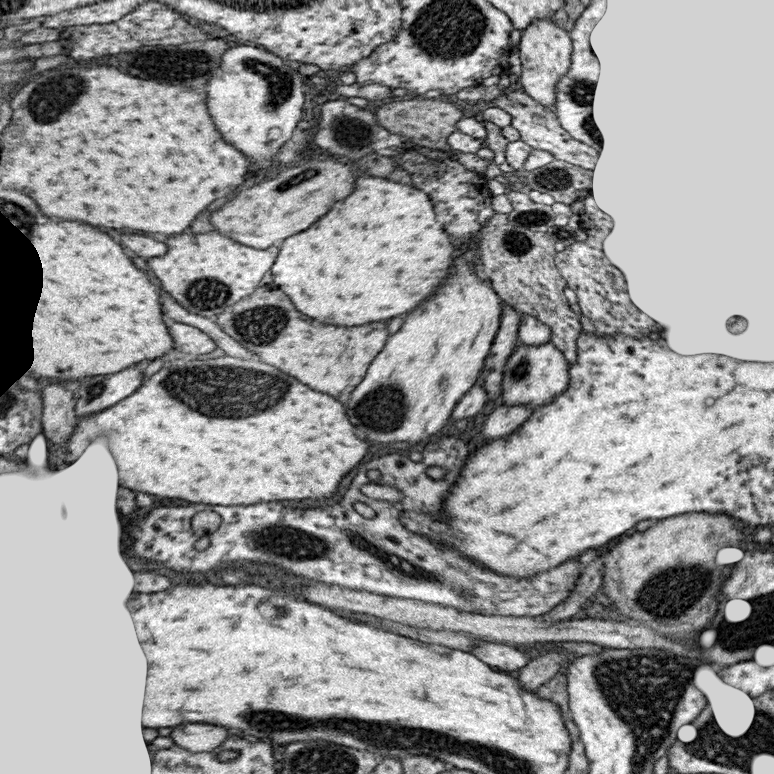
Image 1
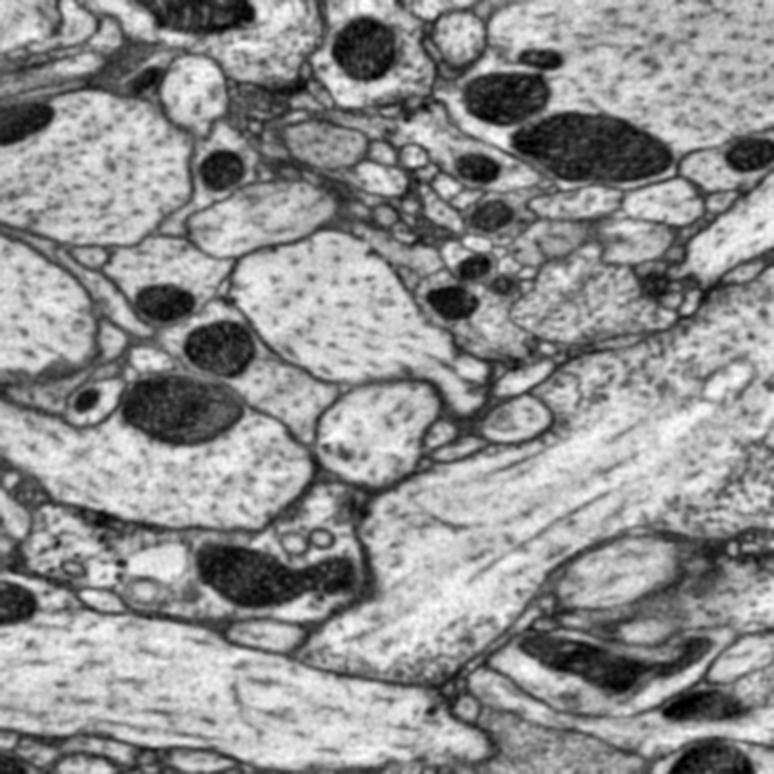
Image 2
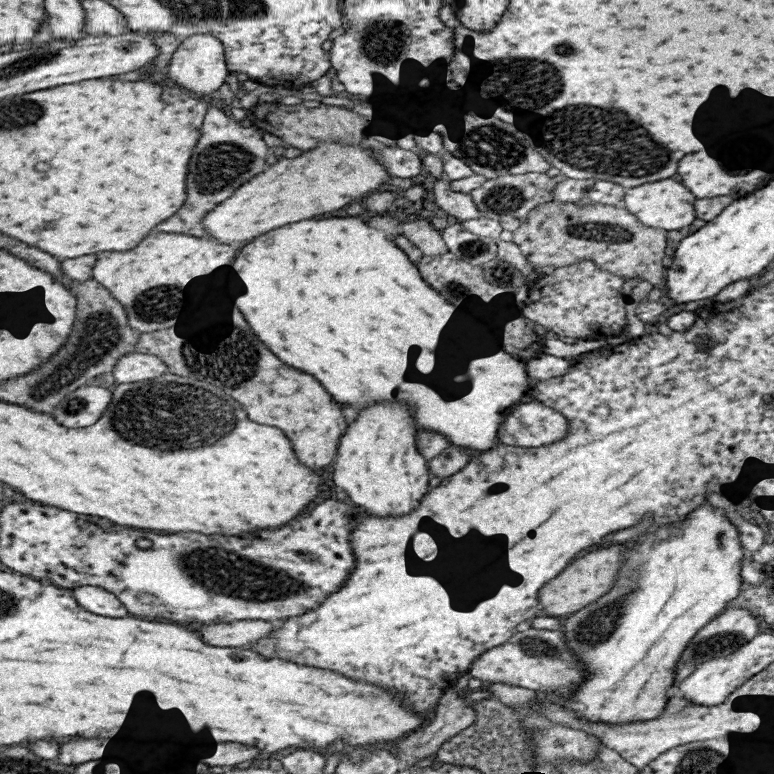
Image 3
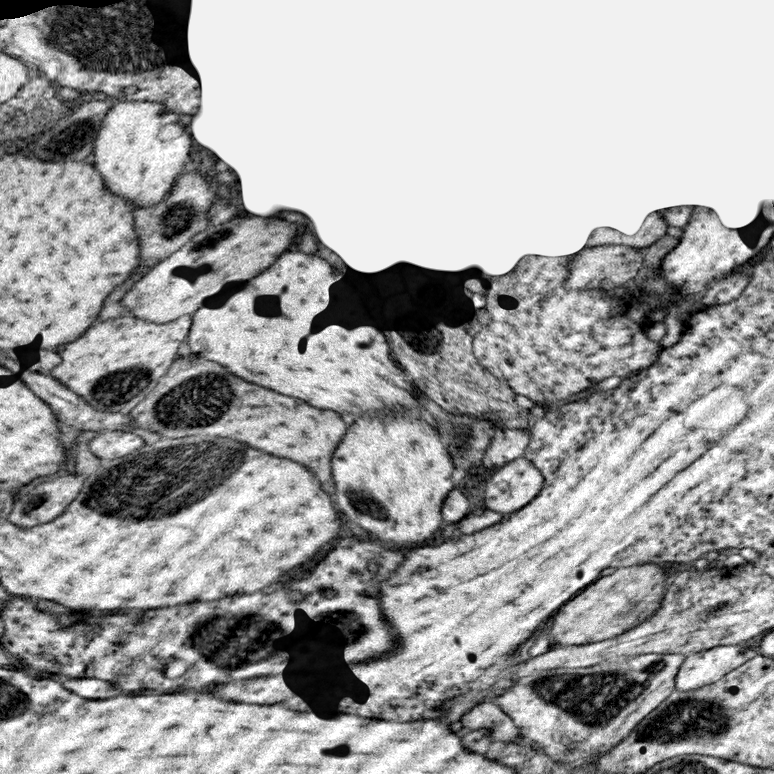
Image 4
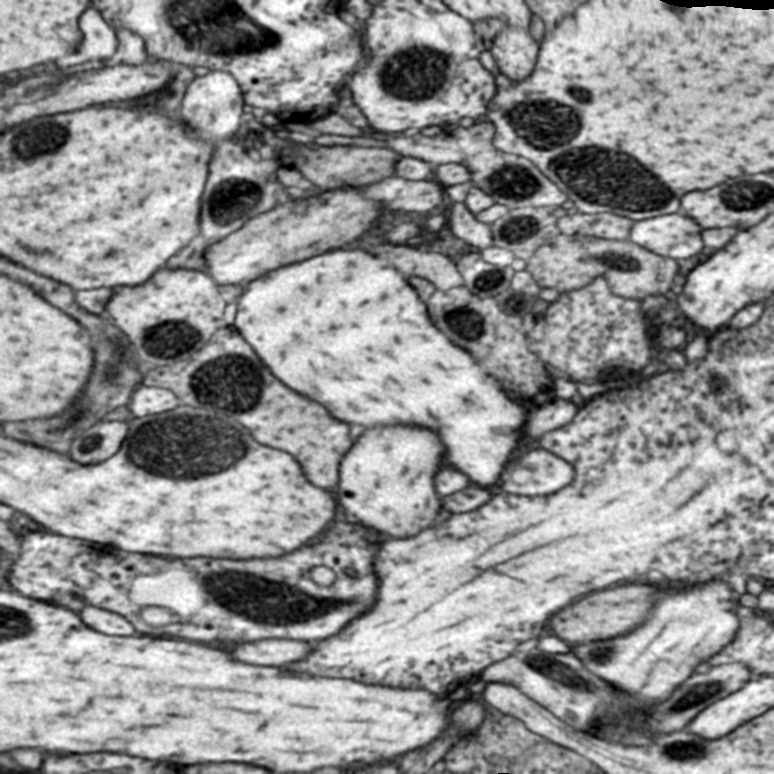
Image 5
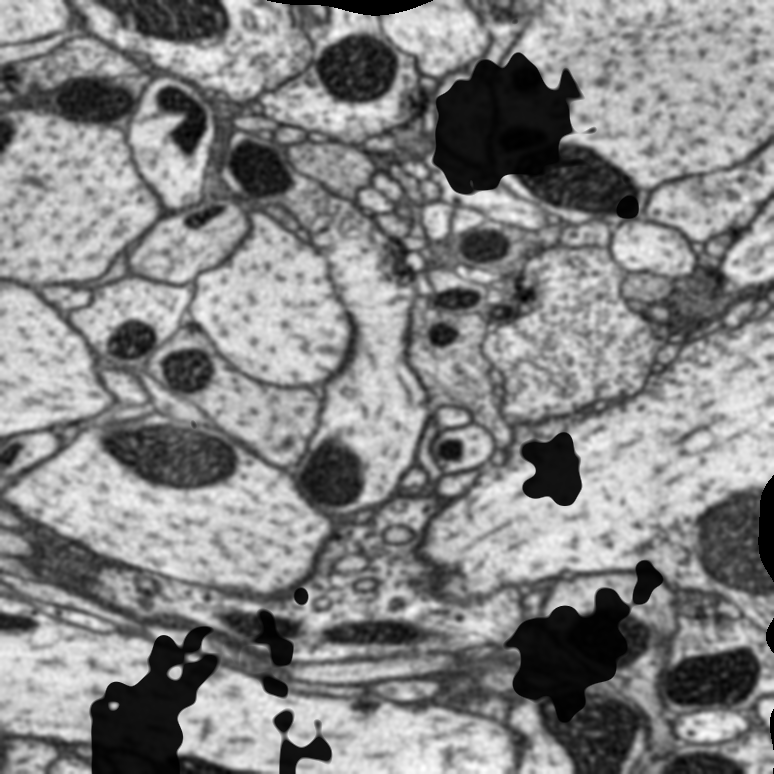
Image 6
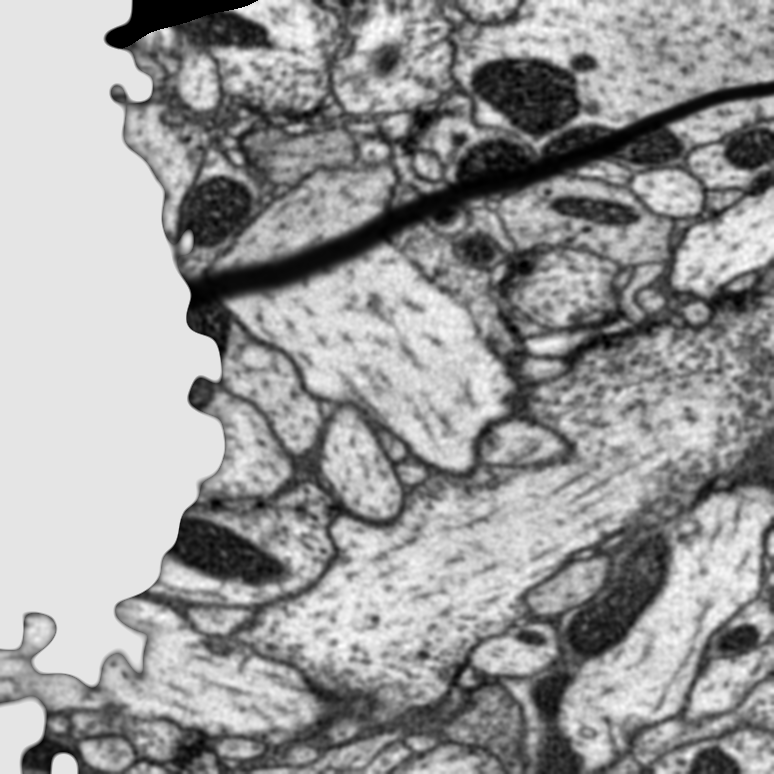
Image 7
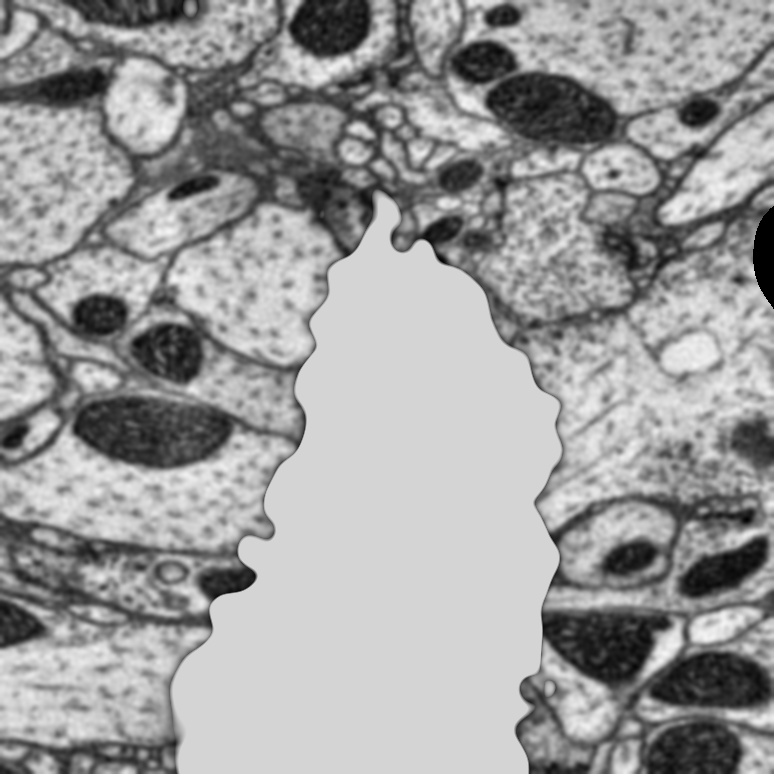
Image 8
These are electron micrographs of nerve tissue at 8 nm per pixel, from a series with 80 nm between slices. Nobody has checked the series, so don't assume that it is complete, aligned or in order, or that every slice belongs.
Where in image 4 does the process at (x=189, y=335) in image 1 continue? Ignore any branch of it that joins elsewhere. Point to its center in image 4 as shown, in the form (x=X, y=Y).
(x=110, y=445)

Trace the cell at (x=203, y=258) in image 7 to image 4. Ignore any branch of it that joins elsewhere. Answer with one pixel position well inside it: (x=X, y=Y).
(x=167, y=229)

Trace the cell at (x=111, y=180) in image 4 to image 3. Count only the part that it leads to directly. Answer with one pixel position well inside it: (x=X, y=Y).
(x=200, y=65)

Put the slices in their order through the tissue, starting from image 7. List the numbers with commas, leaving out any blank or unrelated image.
7, 3, 5, 2, 4, 8, 1, 6

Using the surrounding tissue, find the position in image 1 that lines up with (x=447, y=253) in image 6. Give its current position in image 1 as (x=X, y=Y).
(x=523, y=182)

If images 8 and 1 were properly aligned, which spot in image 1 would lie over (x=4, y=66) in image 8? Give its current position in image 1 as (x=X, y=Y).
(x=108, y=29)

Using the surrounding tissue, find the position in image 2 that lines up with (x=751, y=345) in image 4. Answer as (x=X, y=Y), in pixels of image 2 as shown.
(x=767, y=319)

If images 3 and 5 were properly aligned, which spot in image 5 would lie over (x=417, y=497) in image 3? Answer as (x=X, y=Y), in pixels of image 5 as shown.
(x=426, y=528)

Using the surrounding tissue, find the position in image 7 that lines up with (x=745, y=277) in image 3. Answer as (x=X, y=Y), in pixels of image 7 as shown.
(x=758, y=264)

